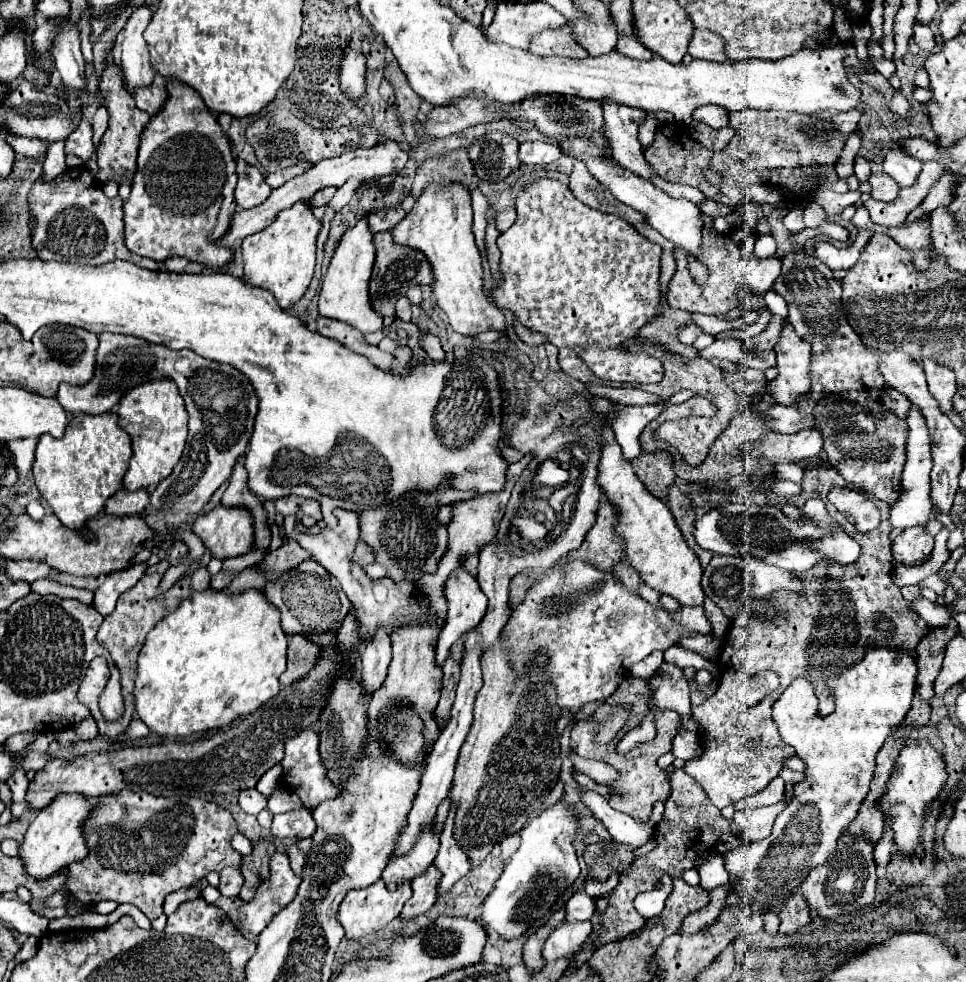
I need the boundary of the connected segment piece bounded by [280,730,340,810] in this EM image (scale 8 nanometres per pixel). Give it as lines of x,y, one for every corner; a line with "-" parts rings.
302,730
300,734
296,734
294,738
290,738
284,744
284,760
280,762
284,772
282,772
282,780
288,784
286,788
296,792
300,796
300,800
304,802
304,808
314,810
318,804
322,804
324,800
330,800
334,796
338,796
338,788
332,786
332,782
326,778
326,768
322,766
320,760
320,752
318,752
318,734
312,730

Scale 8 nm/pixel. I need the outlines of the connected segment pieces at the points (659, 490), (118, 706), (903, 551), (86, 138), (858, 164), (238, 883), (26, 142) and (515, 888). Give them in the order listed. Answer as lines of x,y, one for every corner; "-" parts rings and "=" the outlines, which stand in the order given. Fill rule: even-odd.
666,450
656,452
640,452
634,460
630,460
636,476
644,482
646,490
652,492
656,498
666,500
668,486
676,480
676,468
674,458
=
110,668
110,680
106,684
106,690
100,696
100,710
106,720
118,720
122,718
122,708
124,708
124,698
120,692
118,670
=
922,526
902,530
892,544
894,560
892,564
918,564
934,548
934,537
926,533
=
82,120
80,126
68,136
64,152
66,154
74,154
74,156
82,158
84,162
90,158
90,154
94,152
94,146
92,146
92,126
86,120
=
854,160
854,174
858,178
858,182
868,182
870,178
870,160
=
224,868
220,872
220,892
222,896
238,896
244,886
242,868
=
6,132
6,140
8,144
14,148
14,152
18,154
24,154
26,158
30,160
42,160
48,152
48,146
46,142
42,140
32,140
32,138
22,138
22,136
14,136
12,132
=
558,800
552,806
544,808
538,816
534,816
534,822
528,820
528,824
520,830
520,848
504,866
504,874
500,880
496,880
496,888
484,900
482,912
476,918
476,922
484,930
500,934
504,940
524,935
527,929
525,920
516,920
518,916
514,914
518,900
522,900
530,890
534,890
536,878
544,874
574,884
574,874
580,874
578,856
574,850
574,842
580,836
580,832
580,816
576,814
574,806
570,806
566,800

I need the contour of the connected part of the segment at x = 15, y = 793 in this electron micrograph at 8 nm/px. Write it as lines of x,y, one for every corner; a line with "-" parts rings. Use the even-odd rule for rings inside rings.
16,770
14,776
8,780
8,786
12,788
12,814
16,818
20,818
24,812
28,812
28,806
26,806
26,796
29,780
26,777
24,770

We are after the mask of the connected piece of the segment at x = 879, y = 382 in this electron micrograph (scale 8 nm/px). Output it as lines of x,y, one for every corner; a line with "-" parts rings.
790,252
782,258
782,272
778,276
778,280
772,286
774,292
778,292
786,304
788,304
788,322
794,326
794,330
798,332
798,336
804,336
804,340
810,342
812,346
812,368
810,368
811,385
808,396
802,396
798,399
797,407
782,406
782,404
772,404
768,408
772,422
770,426
778,433
793,434
805,429
814,429
815,417
812,414
818,400
826,396
841,396
854,404
860,404
866,412
866,416
880,420
886,416
886,412
882,410
882,394
886,394
886,380
882,380
882,374
878,372
878,354
874,350
870,350
862,338
852,330
852,326
848,324
844,310
842,310
842,300
840,300
840,292
842,286
840,282
832,276
832,270
816,256
810,252

